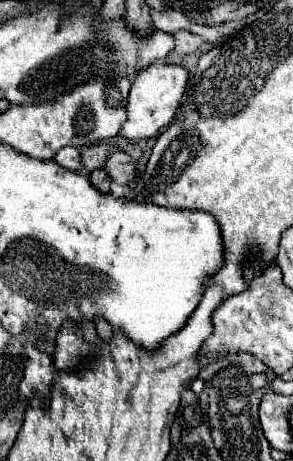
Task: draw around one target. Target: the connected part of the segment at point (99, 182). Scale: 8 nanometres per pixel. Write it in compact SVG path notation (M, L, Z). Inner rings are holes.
M100 168L100 170L94 170L92 174L90 174L90 182L92 182L92 186L96 188L96 190L100 190L100 192L108 192L110 190L110 176Z

